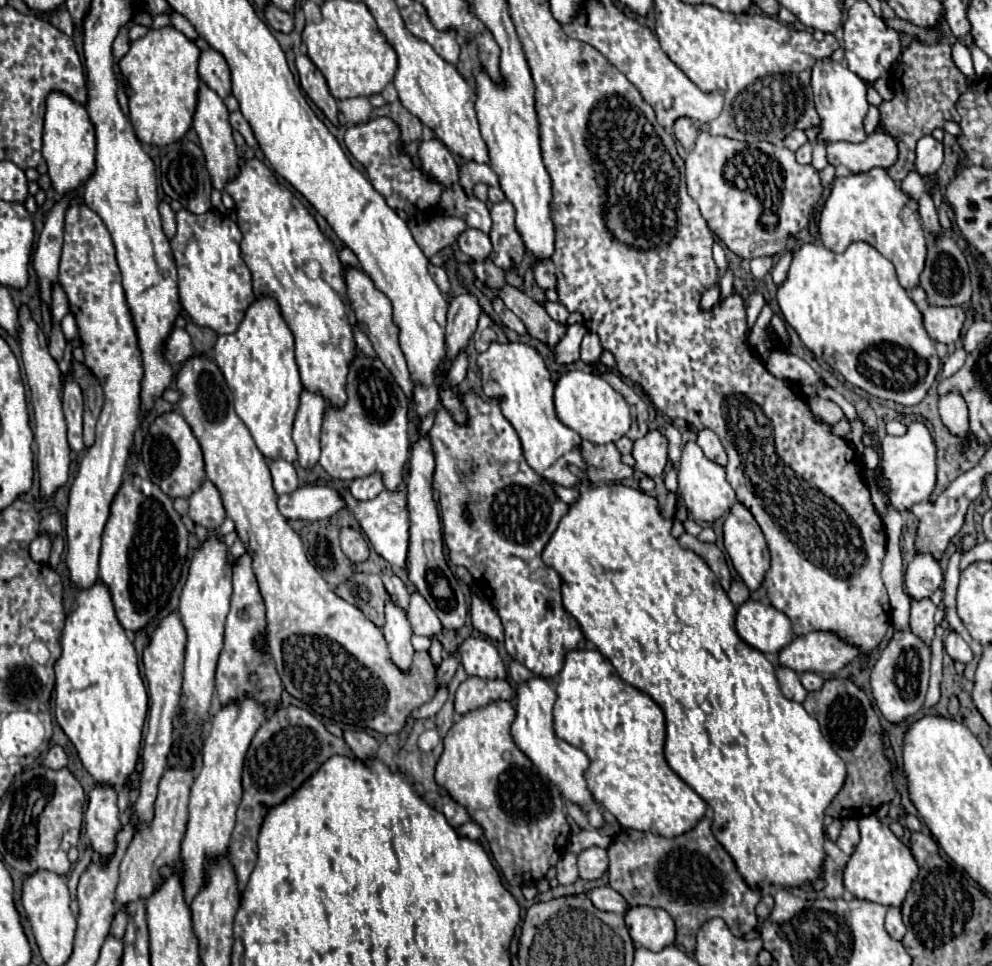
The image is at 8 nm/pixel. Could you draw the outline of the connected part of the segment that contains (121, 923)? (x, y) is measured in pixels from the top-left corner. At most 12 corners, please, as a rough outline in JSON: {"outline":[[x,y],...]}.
{"outline":[[120,910],[112,922],[112,934],[122,936],[128,926],[128,914]]}

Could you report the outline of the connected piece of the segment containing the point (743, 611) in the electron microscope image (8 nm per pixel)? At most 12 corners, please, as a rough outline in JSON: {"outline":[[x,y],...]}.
{"outline":[[770,604],[738,608],[736,632],[776,654],[792,642],[790,620]]}

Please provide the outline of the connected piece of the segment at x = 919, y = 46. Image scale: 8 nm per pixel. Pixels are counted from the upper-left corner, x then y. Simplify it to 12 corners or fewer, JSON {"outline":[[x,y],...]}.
{"outline":[[912,40],[894,98],[878,106],[900,150],[886,170],[912,172],[922,136],[960,120],[968,90],[946,42]]}

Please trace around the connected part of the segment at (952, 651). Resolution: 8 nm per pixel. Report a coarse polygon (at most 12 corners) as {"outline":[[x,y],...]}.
{"outline":[[954,630],[944,638],[944,650],[952,660],[970,664],[970,646]]}

